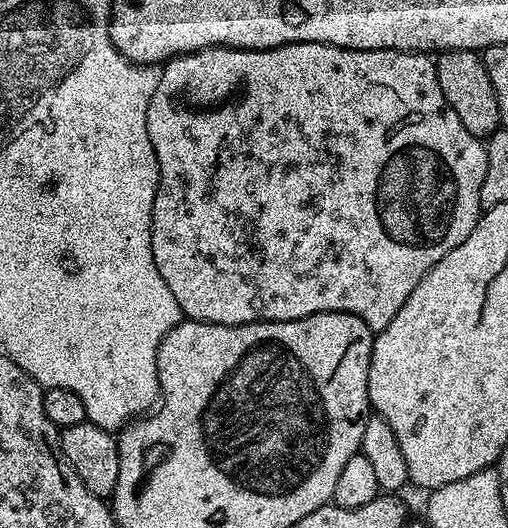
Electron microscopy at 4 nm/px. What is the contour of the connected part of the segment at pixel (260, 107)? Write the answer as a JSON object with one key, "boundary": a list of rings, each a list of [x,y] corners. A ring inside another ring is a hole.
{"boundary":[[[291,43],[291,44],[290,44],[290,45],[278,45],[278,46],[277,46],[277,47],[271,47],[271,48],[270,48],[270,49],[238,49],[238,48],[237,48],[237,47],[203,47],[203,48],[202,48],[202,50],[201,50],[201,51],[191,51],[191,52],[190,52],[190,53],[186,53],[186,54],[185,54],[185,55],[176,55],[176,56],[174,56],[174,57],[173,57],[173,59],[169,59],[169,60],[168,60],[168,62],[167,62],[167,63],[165,63],[165,64],[163,64],[163,66],[161,66],[161,67],[160,67],[160,80],[159,80],[159,81],[158,81],[158,89],[154,89],[154,97],[150,97],[150,109],[146,109],[146,133],[150,133],[150,145],[154,145],[154,157],[158,157],[158,173],[159,173],[159,174],[160,174],[160,180],[159,180],[159,181],[158,181],[158,193],[157,193],[157,194],[156,194],[156,196],[155,196],[155,197],[154,197],[154,213],[153,213],[153,214],[152,214],[152,232],[151,232],[151,233],[150,233],[150,245],[151,245],[151,246],[152,246],[152,252],[153,252],[153,253],[154,253],[154,265],[158,265],[158,273],[162,273],[162,281],[166,281],[166,285],[167,285],[167,286],[168,286],[168,288],[169,288],[169,289],[170,289],[170,293],[174,293],[174,301],[178,301],[178,305],[179,305],[179,306],[180,306],[180,313],[181,313],[181,316],[184,316],[184,317],[187,317],[187,318],[190,318],[190,319],[193,319],[193,320],[194,320],[194,321],[202,321],[202,322],[203,322],[203,323],[213,323],[213,324],[214,324],[214,325],[246,325],[246,324],[247,324],[247,323],[263,323],[263,322],[264,322],[264,321],[294,321],[294,320],[295,320],[295,319],[301,319],[301,318],[302,318],[302,317],[310,317],[310,316],[311,316],[311,315],[313,315],[313,314],[314,314],[314,313],[330,313],[330,312],[331,312],[331,311],[337,311],[337,312],[338,312],[338,313],[350,313],[350,314],[351,314],[351,315],[353,315],[353,316],[354,316],[354,317],[358,317],[358,318],[359,318],[359,319],[361,319],[361,320],[362,320],[362,321],[366,321],[366,325],[367,325],[367,326],[368,326],[368,328],[369,328],[369,329],[370,329],[370,330],[372,330],[372,332],[374,332],[374,333],[375,333],[375,332],[378,332],[378,331],[381,331],[381,330],[382,330],[382,329],[386,329],[386,325],[390,325],[390,321],[394,321],[394,313],[398,313],[398,309],[402,309],[402,305],[406,305],[406,297],[410,297],[410,293],[414,293],[414,285],[418,285],[418,281],[422,281],[422,277],[426,277],[426,273],[427,273],[427,272],[428,272],[428,271],[429,271],[429,270],[430,270],[430,269],[434,269],[434,265],[438,265],[438,261],[442,261],[442,257],[446,257],[446,253],[450,253],[450,249],[454,249],[454,248],[455,248],[455,247],[457,247],[457,246],[458,246],[458,245],[462,245],[462,241],[466,241],[466,237],[470,237],[470,233],[471,233],[471,232],[472,232],[472,230],[473,230],[473,229],[474,229],[474,225],[475,225],[475,224],[476,224],[476,223],[477,223],[477,221],[479,221],[479,219],[480,219],[480,217],[481,217],[481,214],[482,214],[482,208],[481,208],[481,205],[480,205],[480,194],[481,194],[481,193],[482,193],[482,181],[483,181],[483,180],[484,180],[484,178],[485,178],[485,177],[486,177],[486,165],[487,165],[487,164],[488,164],[488,149],[487,149],[487,146],[485,146],[485,144],[484,144],[484,143],[483,143],[483,142],[482,142],[482,141],[481,141],[481,140],[480,140],[480,138],[479,138],[479,137],[477,137],[477,135],[475,135],[475,134],[474,134],[474,133],[470,133],[470,129],[466,129],[466,125],[462,125],[462,121],[458,121],[458,113],[454,113],[454,109],[450,109],[450,101],[446,101],[446,97],[445,97],[445,96],[444,96],[444,94],[443,94],[443,93],[442,93],[442,85],[438,85],[438,73],[437,73],[437,72],[436,72],[436,65],[435,65],[435,62],[433,62],[433,60],[432,60],[432,59],[431,59],[431,58],[429,58],[429,56],[428,56],[428,55],[427,55],[427,54],[424,54],[424,53],[421,53],[421,52],[419,52],[419,51],[359,51],[359,50],[358,50],[358,49],[342,49],[342,48],[341,48],[341,47],[335,47],[335,46],[334,46],[334,45],[326,45],[326,44],[325,44],[325,43]]]}

